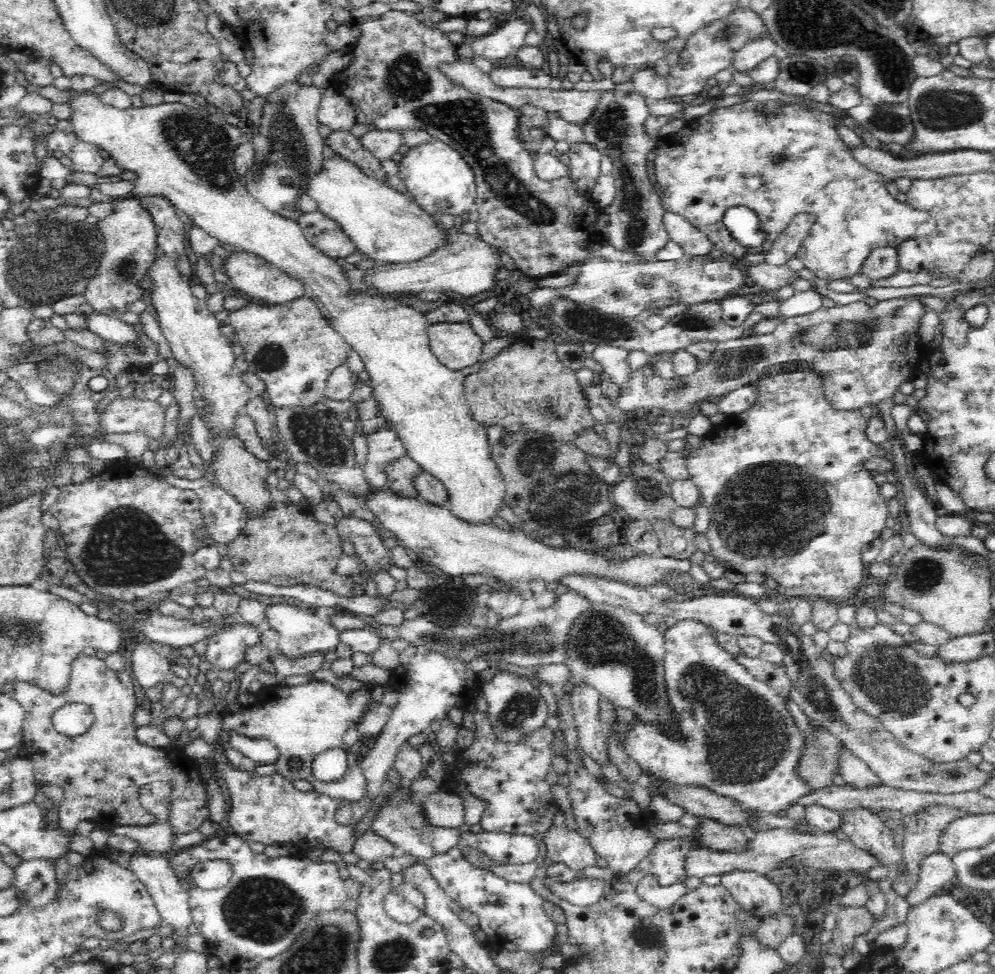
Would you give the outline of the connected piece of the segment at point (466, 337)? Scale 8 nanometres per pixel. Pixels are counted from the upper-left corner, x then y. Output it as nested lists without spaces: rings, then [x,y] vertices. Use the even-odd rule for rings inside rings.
[[[469,321],[439,322],[428,327],[431,352],[450,370],[461,371],[480,360],[482,338]]]

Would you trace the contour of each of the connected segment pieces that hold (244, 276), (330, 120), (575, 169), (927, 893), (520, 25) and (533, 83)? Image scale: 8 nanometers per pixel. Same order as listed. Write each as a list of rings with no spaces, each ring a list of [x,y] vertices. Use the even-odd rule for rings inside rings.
[[[237,249],[223,260],[226,277],[229,278],[228,289],[242,290],[250,299],[266,304],[284,304],[292,302],[303,295],[302,283],[294,280],[279,268],[272,266],[255,254]]]
[[[333,86],[323,89],[317,110],[317,119],[331,132],[346,132],[354,128],[355,112],[347,96],[340,94]]]
[[[589,142],[569,143],[570,173],[576,186],[582,193],[588,193],[601,175],[601,152]]]
[[[939,852],[924,858],[918,885],[905,899],[908,907],[916,909],[922,902],[933,896],[938,888],[942,888],[953,878],[957,878],[957,871],[952,856]]]
[[[521,18],[506,21],[504,26],[496,26],[491,34],[470,39],[473,53],[488,62],[504,60],[512,50],[524,46],[524,38],[532,26]]]
[[[508,66],[496,67],[489,73],[494,84],[504,88],[538,88],[549,86],[551,75],[542,69]]]

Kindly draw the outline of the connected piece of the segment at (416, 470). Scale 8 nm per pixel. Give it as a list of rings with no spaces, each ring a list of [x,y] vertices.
[[[400,455],[383,466],[383,473],[387,478],[387,489],[400,499],[422,500],[414,485],[416,476],[425,472],[410,455]]]

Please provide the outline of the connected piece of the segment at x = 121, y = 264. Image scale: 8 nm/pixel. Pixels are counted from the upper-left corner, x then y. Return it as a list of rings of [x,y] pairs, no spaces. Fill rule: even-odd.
[[[136,196],[118,197],[112,205],[116,207],[116,212],[112,216],[100,219],[97,223],[104,238],[104,252],[100,257],[97,271],[90,278],[82,295],[86,302],[86,312],[119,318],[120,314],[130,310],[130,306],[126,304],[147,300],[148,292],[140,288],[140,282],[149,280],[149,271],[156,260],[159,247],[150,213],[141,207]]]

